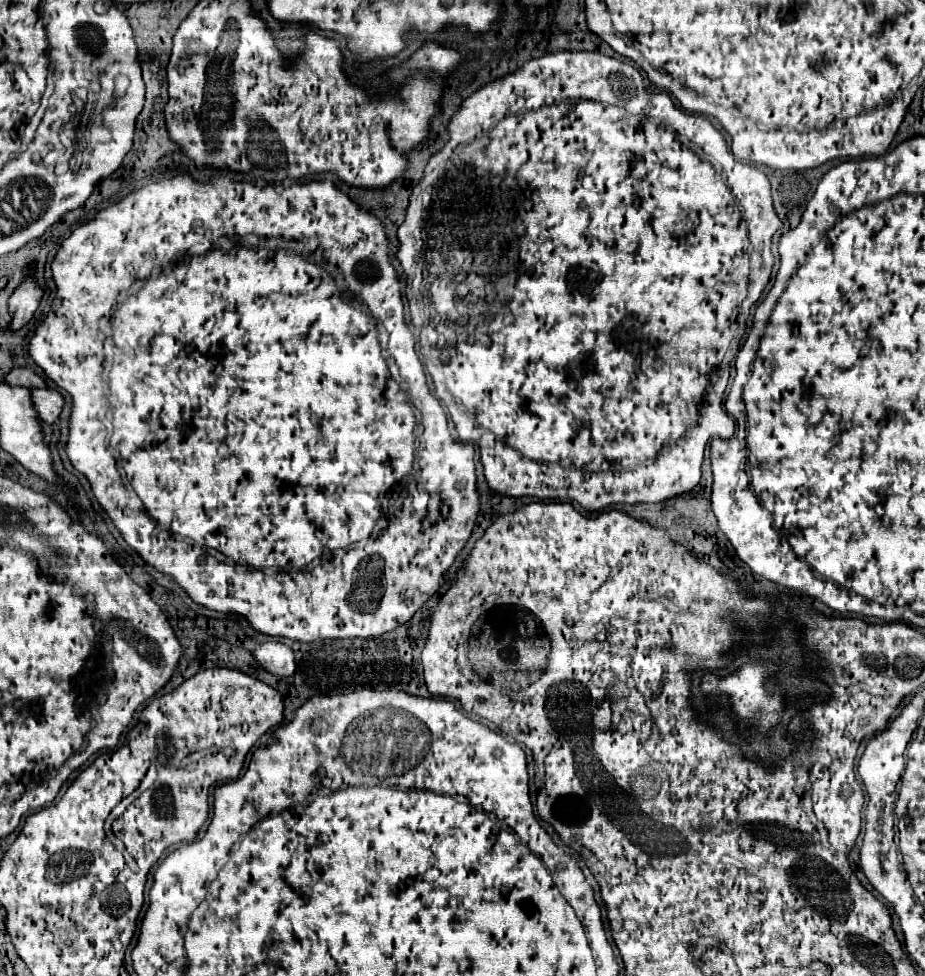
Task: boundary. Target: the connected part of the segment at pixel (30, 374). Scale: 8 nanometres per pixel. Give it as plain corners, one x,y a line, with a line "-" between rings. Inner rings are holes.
16,368
6,376
6,384
10,386
26,386
26,388
46,388
46,380
38,376
32,368

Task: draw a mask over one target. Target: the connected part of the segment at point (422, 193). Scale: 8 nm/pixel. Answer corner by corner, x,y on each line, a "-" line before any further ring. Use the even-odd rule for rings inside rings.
558,52
558,54
548,54
548,56
526,62
516,72
512,72
500,80
494,80
494,82
482,86
480,90
476,90
472,96
468,96
462,102
462,108
458,110
458,114
452,118
448,130
450,130
450,140
444,144
442,152
432,156
432,160
428,162
428,166
424,170
424,176
420,178
420,182
412,190
406,220
398,228
396,258
404,270
404,276
406,276
406,300
408,300
408,308
410,308
410,322
420,330
420,336
418,336
420,350
418,352
424,360
426,372
430,374
430,378
434,382
436,398
450,412
452,422
454,422
456,432
458,432
458,438
462,442
472,442
478,446
480,462
484,466
484,476
486,476
490,490
494,490
496,494
502,494
502,496
510,496
510,498
532,496
532,498
538,498
542,502
550,502
550,500
578,502
584,510
598,512
598,510
604,510
604,508
610,508
616,504
656,504
656,502
664,502
668,498
686,494
692,488
696,488
700,482
700,466
704,460
704,448
706,448
708,440
720,436
720,432
734,434
734,420
730,418
730,414
722,406
722,398
724,398
729,382
728,378
730,378
730,364
739,350
739,345
746,332
746,320
750,316
750,308
758,302
762,290
770,282
770,272
774,266
774,256
770,252
770,246
772,246
772,236
782,228
782,222
780,222
778,214
774,212
770,182
764,176
764,172
760,172
752,164
738,162
734,158
734,154
730,152
724,136
706,118
702,118
698,114
688,114
684,110
676,108
672,98
664,92
662,94
650,92
644,84
644,78
640,78
640,70
636,66
620,62
620,59
604,56
604,54
596,54
596,52
-
750,248
754,250
754,256
756,256
752,260
752,266
750,266
750,252
748,252

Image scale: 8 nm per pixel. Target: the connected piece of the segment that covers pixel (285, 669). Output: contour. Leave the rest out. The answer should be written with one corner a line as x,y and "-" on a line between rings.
278,640
264,642
262,646
258,646
254,650
254,656
268,672
272,672
276,676
292,676
296,670
292,648

